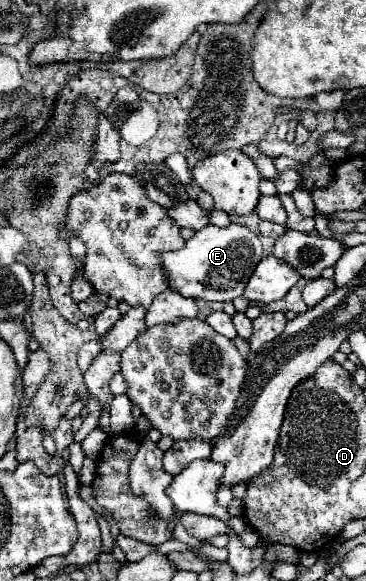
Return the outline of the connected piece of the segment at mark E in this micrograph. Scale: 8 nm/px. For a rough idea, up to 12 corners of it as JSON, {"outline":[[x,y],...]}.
{"outline":[[240,223],[206,225],[162,255],[170,289],[234,301],[262,259]]}

